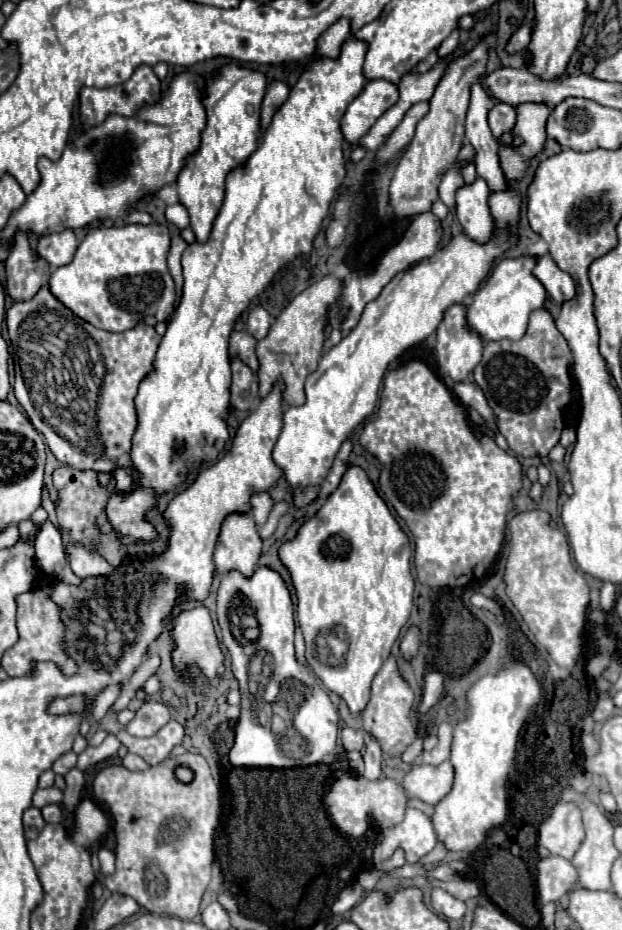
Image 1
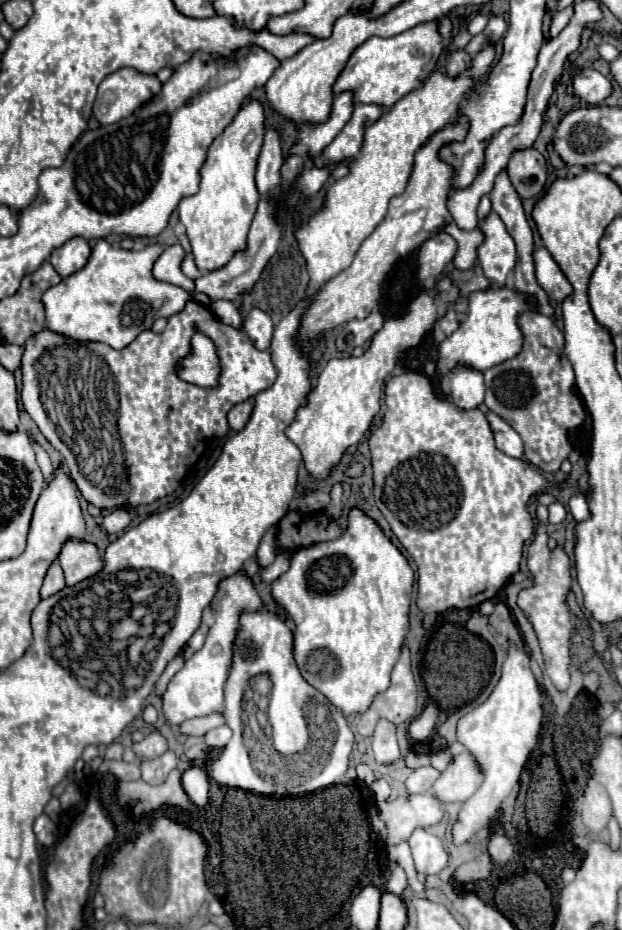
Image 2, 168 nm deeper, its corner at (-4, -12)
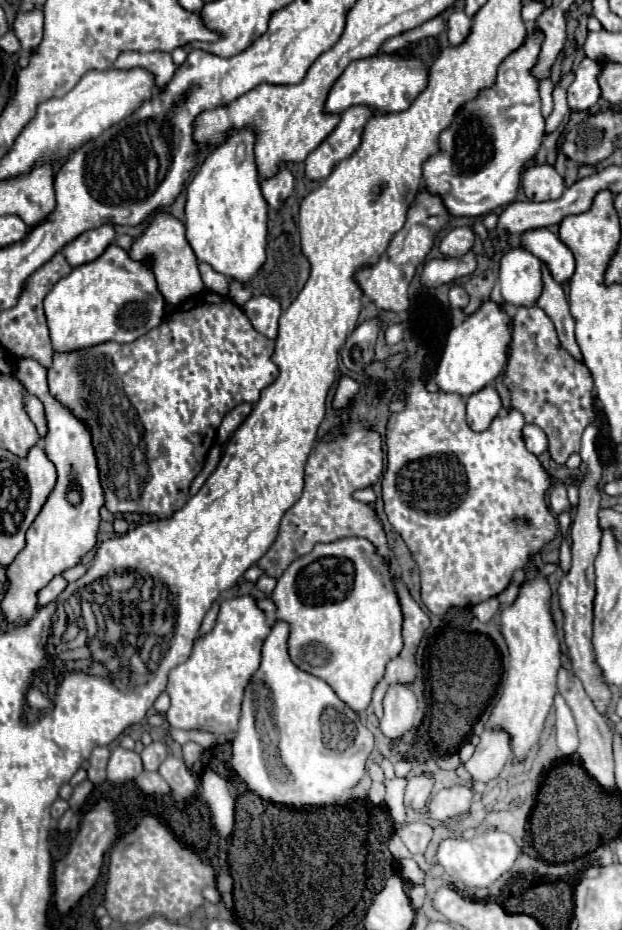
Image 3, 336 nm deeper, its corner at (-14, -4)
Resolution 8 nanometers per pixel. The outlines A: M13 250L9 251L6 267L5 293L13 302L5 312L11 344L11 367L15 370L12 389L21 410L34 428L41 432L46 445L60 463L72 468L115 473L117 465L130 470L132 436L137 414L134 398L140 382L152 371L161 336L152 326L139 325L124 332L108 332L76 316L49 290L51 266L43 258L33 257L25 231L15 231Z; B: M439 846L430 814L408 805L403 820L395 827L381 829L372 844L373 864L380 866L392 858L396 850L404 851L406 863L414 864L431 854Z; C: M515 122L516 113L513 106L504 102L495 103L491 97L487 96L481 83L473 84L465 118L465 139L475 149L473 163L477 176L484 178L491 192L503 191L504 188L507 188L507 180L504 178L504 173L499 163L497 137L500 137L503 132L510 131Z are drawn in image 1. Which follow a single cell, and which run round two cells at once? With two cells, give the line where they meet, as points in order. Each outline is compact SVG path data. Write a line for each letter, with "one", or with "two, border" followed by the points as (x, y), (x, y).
A: two, border (47, 283), (30, 298), (13, 301)
B: one
C: two, border (495, 103), (487, 112), (486, 120), (489, 130), (496, 137)

